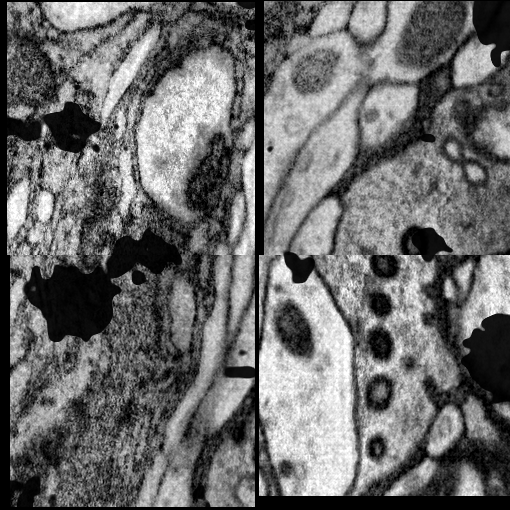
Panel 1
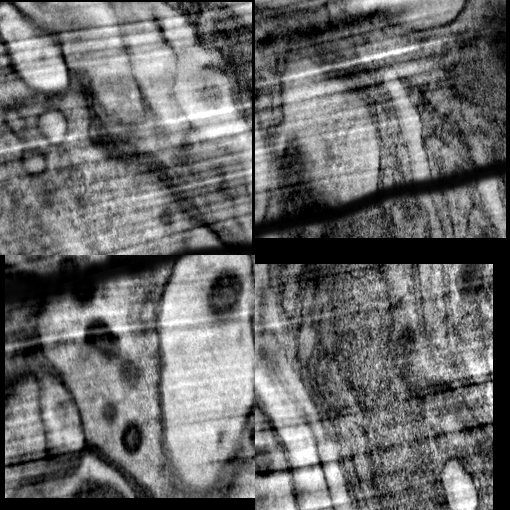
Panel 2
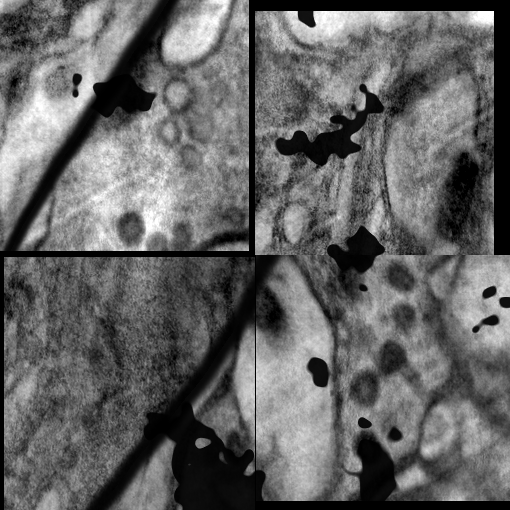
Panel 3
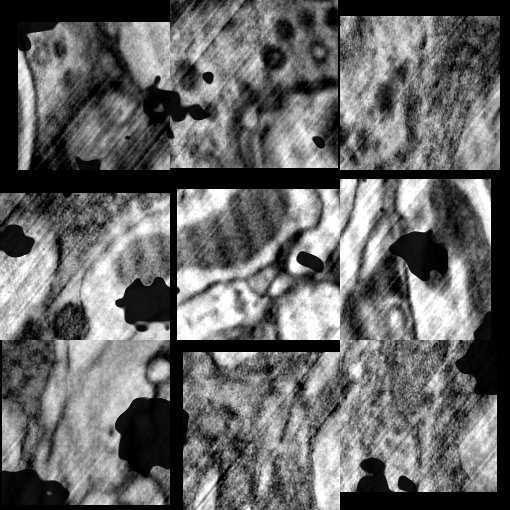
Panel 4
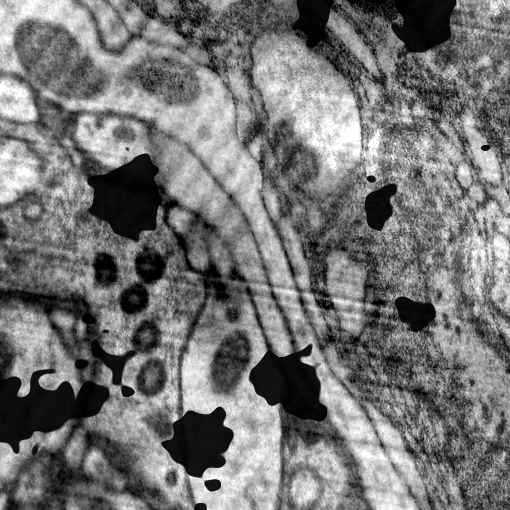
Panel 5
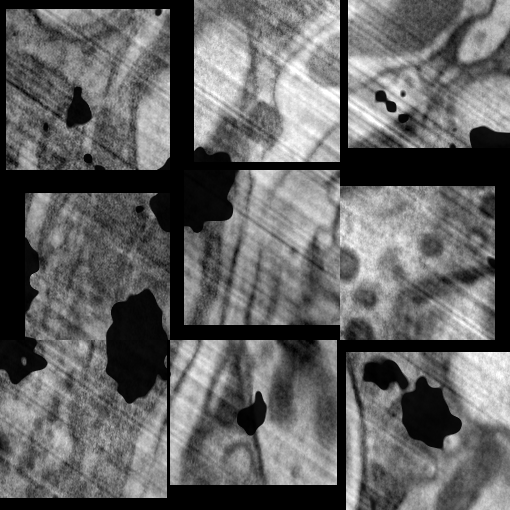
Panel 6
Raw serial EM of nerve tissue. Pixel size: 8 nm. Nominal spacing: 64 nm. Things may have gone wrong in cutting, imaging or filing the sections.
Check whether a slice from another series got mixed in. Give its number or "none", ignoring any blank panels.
none

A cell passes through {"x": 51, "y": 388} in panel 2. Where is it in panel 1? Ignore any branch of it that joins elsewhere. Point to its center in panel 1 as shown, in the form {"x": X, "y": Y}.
{"x": 448, "y": 429}

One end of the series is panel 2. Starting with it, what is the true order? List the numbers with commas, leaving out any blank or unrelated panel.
2, 3, 1, 5, 6, 4

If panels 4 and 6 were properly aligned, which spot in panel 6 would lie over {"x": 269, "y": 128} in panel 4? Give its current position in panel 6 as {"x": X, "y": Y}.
{"x": 426, "y": 317}

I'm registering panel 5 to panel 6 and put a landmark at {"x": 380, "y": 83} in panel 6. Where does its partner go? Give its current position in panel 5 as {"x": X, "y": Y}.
{"x": 115, "y": 127}

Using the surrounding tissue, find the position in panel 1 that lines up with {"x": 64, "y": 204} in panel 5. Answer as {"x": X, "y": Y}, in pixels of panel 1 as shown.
{"x": 442, "y": 175}

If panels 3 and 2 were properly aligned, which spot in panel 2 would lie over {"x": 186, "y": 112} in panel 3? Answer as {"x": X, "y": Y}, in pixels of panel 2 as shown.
{"x": 47, "y": 144}

